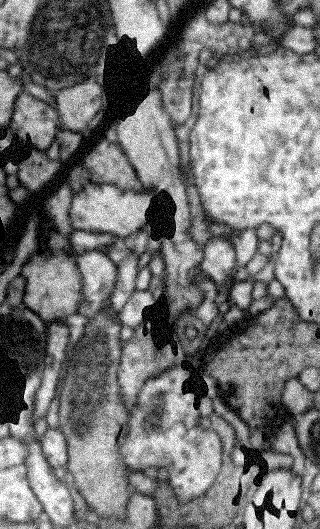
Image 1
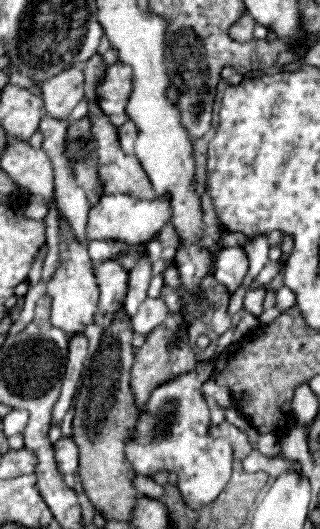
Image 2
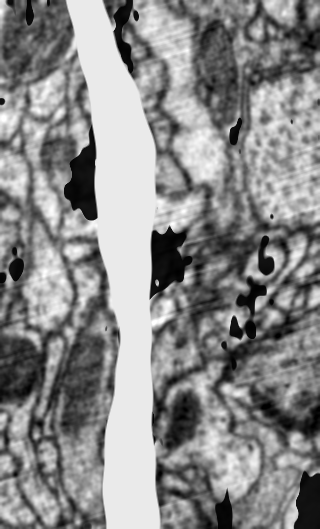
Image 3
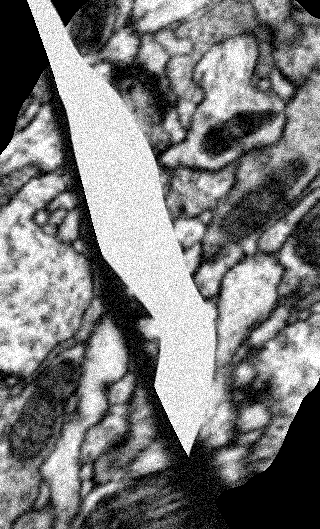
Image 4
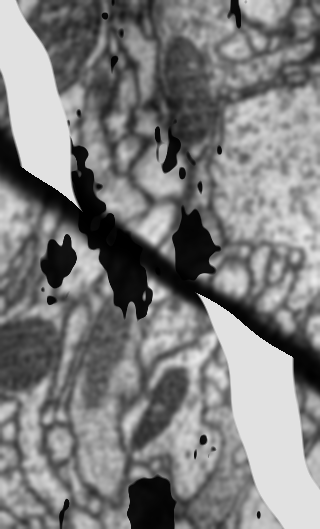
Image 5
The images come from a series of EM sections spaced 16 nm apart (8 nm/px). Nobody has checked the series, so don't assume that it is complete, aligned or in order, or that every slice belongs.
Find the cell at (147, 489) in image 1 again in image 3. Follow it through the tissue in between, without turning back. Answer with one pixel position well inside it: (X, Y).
(171, 482)

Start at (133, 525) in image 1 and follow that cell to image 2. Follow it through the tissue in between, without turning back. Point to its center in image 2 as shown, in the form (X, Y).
(151, 524)

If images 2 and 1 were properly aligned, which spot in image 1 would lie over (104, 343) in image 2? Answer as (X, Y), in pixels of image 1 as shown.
(89, 332)

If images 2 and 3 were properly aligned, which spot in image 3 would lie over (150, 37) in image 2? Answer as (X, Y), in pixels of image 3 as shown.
(183, 34)

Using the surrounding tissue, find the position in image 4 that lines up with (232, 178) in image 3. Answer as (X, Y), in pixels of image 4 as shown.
(96, 314)

